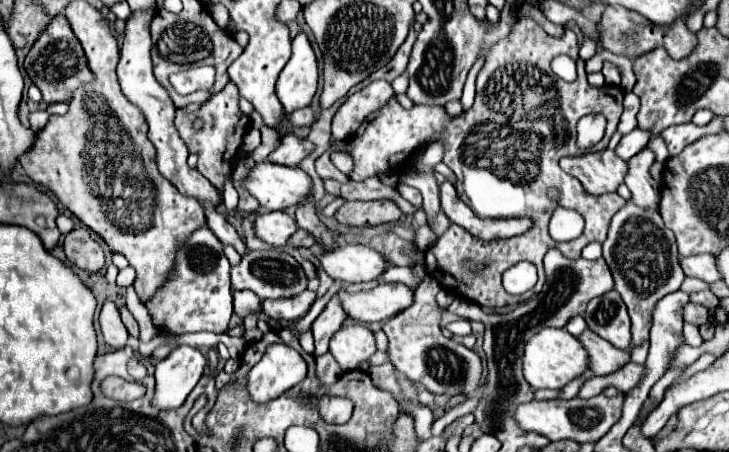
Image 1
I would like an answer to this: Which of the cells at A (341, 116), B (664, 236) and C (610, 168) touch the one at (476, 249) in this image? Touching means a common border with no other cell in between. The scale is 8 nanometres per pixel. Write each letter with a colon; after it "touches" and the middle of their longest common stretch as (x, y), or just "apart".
A: touches (381, 106)
B: touches (610, 221)
C: touches (578, 179)

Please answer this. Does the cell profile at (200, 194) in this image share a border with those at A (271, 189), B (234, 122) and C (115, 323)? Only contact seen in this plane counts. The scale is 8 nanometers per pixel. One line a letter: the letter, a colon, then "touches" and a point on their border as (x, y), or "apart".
A: apart
B: touches (178, 133)
C: apart

